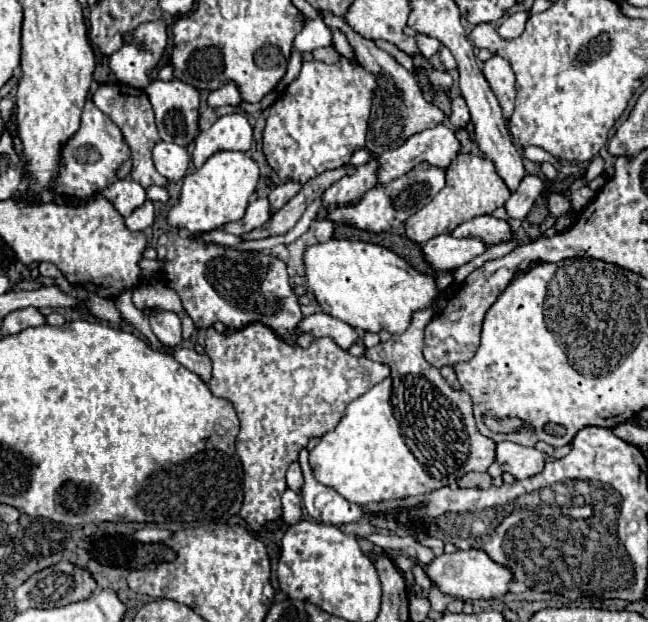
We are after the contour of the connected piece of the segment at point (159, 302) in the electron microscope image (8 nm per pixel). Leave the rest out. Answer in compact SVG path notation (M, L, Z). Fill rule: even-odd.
M152 282L152 284L142 284L135 289L132 298L133 304L136 308L147 310L172 310L180 316L182 320L182 336L184 340L188 340L194 332L194 322L192 318L186 314L180 296L166 286L164 282Z

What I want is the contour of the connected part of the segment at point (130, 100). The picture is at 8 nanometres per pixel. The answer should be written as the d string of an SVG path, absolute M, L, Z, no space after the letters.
M102 84L96 94L92 96L94 104L108 116L112 118L112 122L120 128L124 142L130 146L132 152L132 180L136 180L138 184L142 184L144 188L156 184L156 186L166 186L168 180L154 168L152 164L152 148L156 146L156 142L160 142L158 130L156 130L156 122L154 122L154 112L152 106L148 104L148 96L144 90L138 88L128 88L126 84Z

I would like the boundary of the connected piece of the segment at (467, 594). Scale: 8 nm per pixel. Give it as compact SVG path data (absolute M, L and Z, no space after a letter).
M476 548L470 550L456 550L454 554L440 554L426 566L428 578L434 586L448 596L462 598L462 600L480 600L480 598L500 598L508 592L508 584L512 582L512 572L508 568L500 568L496 562L488 558L486 552Z

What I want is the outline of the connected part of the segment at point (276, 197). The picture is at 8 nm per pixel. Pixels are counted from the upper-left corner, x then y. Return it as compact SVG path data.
M286 180L284 184L276 186L270 194L268 194L268 200L270 204L274 206L274 210L280 210L292 196L296 196L296 192L302 188L302 184L298 180Z

